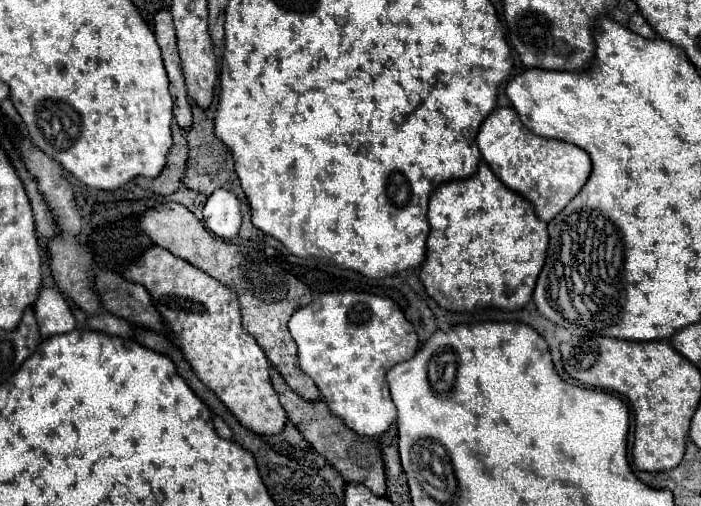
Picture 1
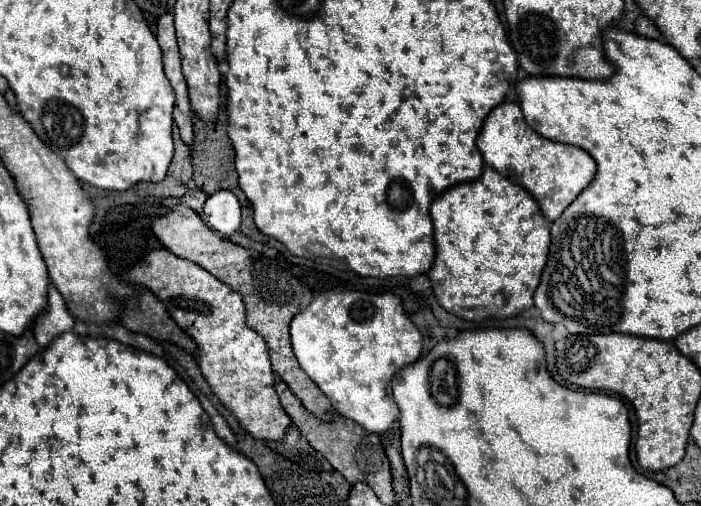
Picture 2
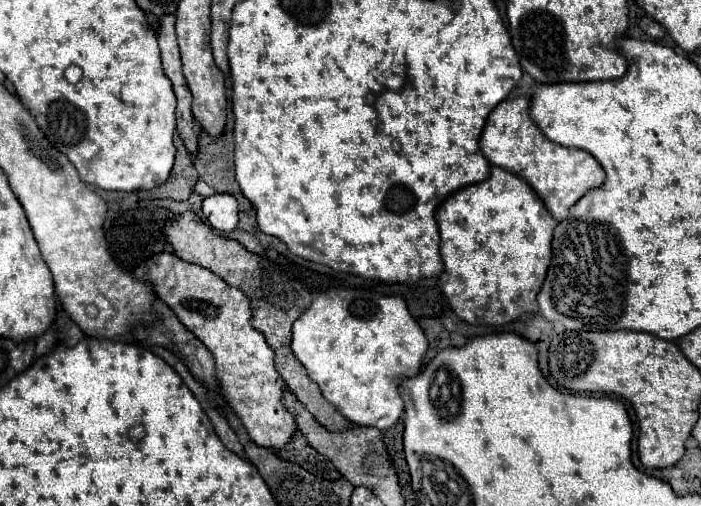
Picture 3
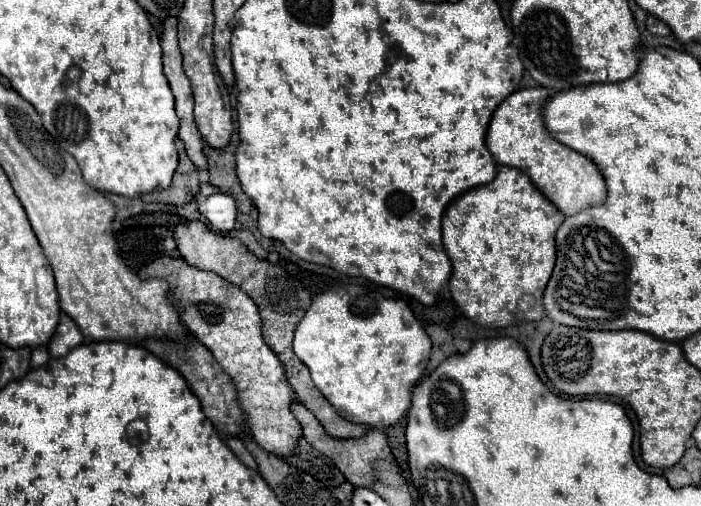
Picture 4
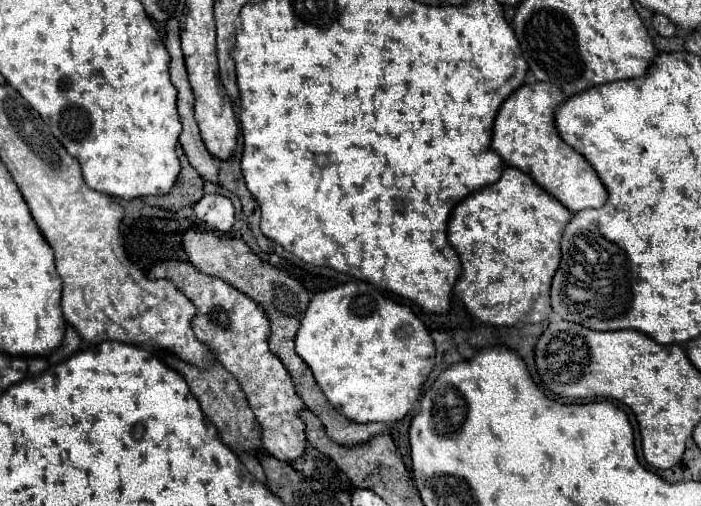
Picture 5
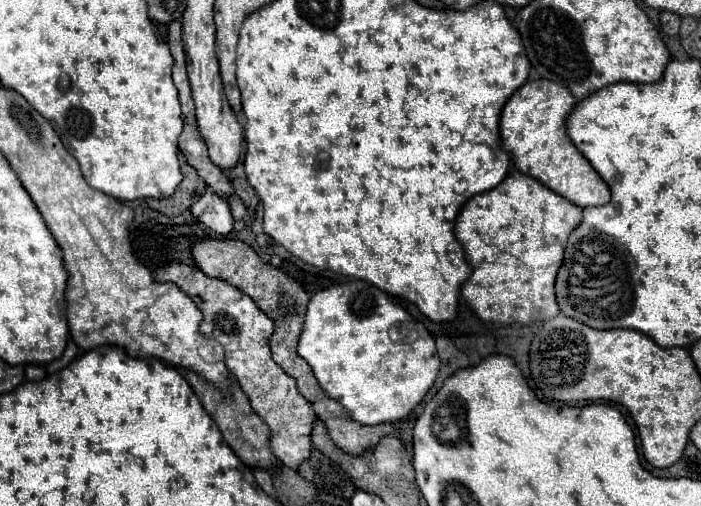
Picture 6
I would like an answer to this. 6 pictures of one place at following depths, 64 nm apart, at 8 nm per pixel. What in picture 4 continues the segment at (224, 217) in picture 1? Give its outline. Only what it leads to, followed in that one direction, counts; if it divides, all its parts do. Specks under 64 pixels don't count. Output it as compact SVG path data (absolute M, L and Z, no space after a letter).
M212 194L200 202L198 212L212 224L214 230L230 232L236 224L236 202L228 194Z

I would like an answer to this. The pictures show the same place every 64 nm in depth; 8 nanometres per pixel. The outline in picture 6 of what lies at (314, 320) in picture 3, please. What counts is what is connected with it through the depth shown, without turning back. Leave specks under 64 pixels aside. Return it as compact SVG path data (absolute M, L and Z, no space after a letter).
M364 280L334 284L310 298L304 330L298 342L298 354L312 366L314 376L326 394L338 400L360 424L396 422L408 416L410 410L424 400L440 370L434 338L424 324L414 320L410 312L396 304L386 292Z

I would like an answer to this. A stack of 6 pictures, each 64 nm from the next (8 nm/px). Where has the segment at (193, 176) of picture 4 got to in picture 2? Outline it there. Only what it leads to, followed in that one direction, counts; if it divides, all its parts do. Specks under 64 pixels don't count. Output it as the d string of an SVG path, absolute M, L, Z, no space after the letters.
M174 128L174 158L166 178L158 184L138 184L136 190L140 196L160 196L160 198L180 198L188 190L188 182L192 178L192 162L190 148L182 142L178 130Z

